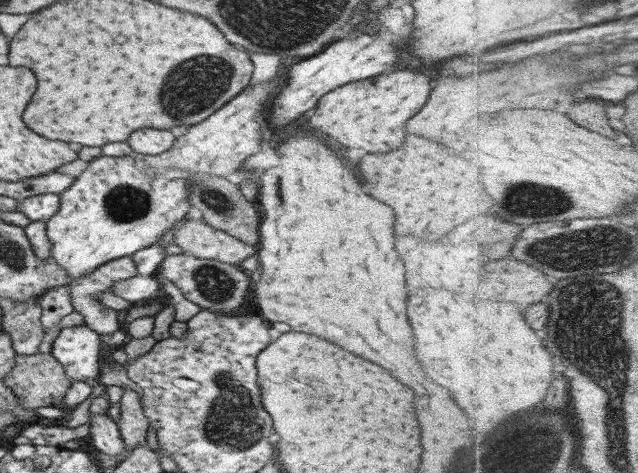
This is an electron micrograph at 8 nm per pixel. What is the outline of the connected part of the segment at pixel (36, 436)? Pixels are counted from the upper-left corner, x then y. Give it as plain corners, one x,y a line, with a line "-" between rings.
86,422
78,427
69,428
59,425
48,427
32,423
20,426
17,434
28,438
32,445
68,446
76,439
89,436
89,424

